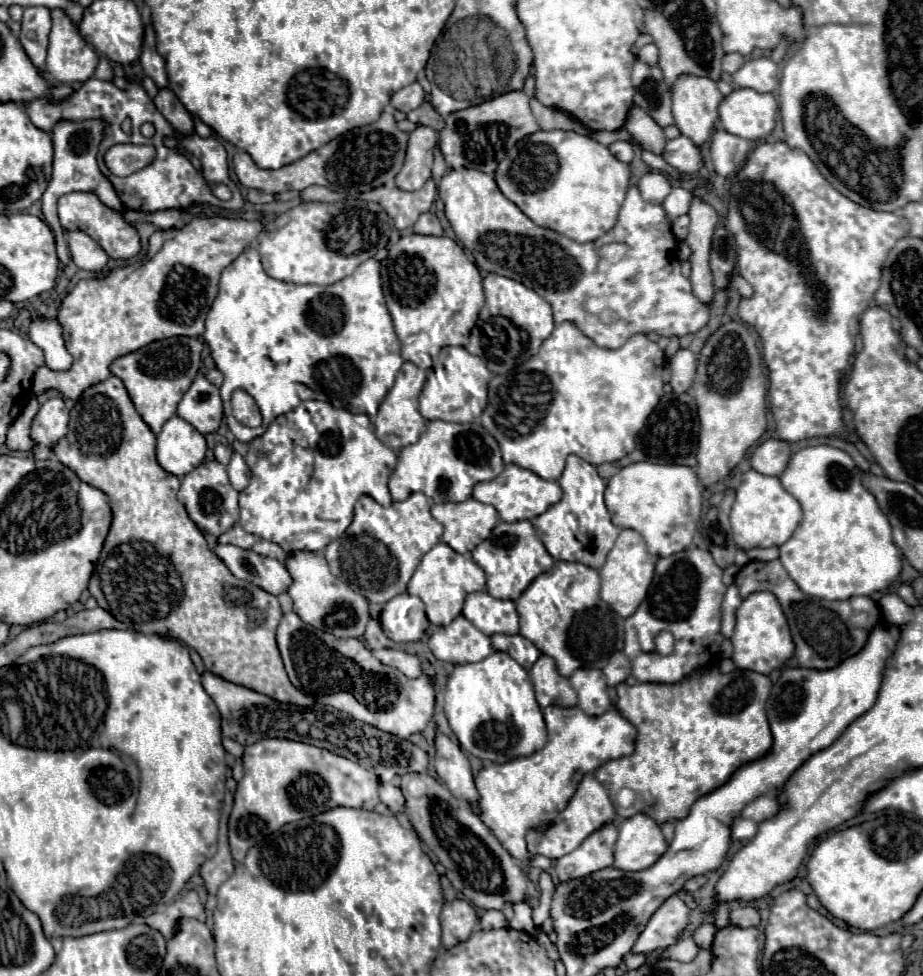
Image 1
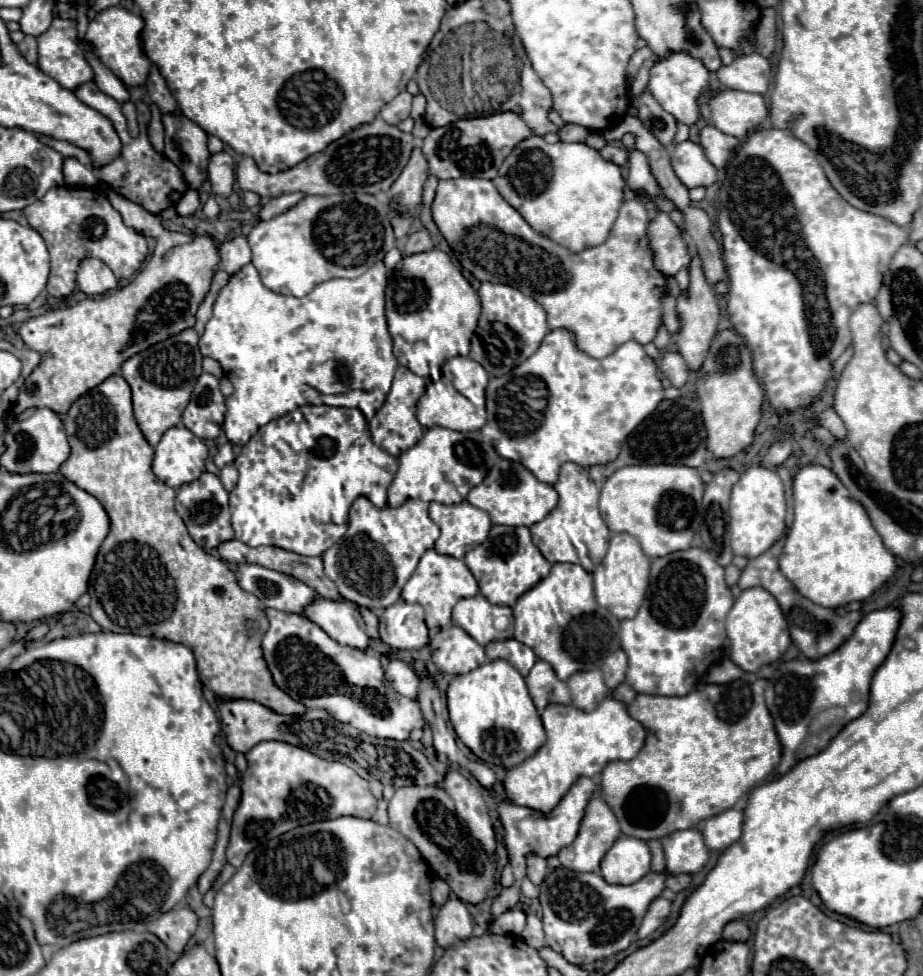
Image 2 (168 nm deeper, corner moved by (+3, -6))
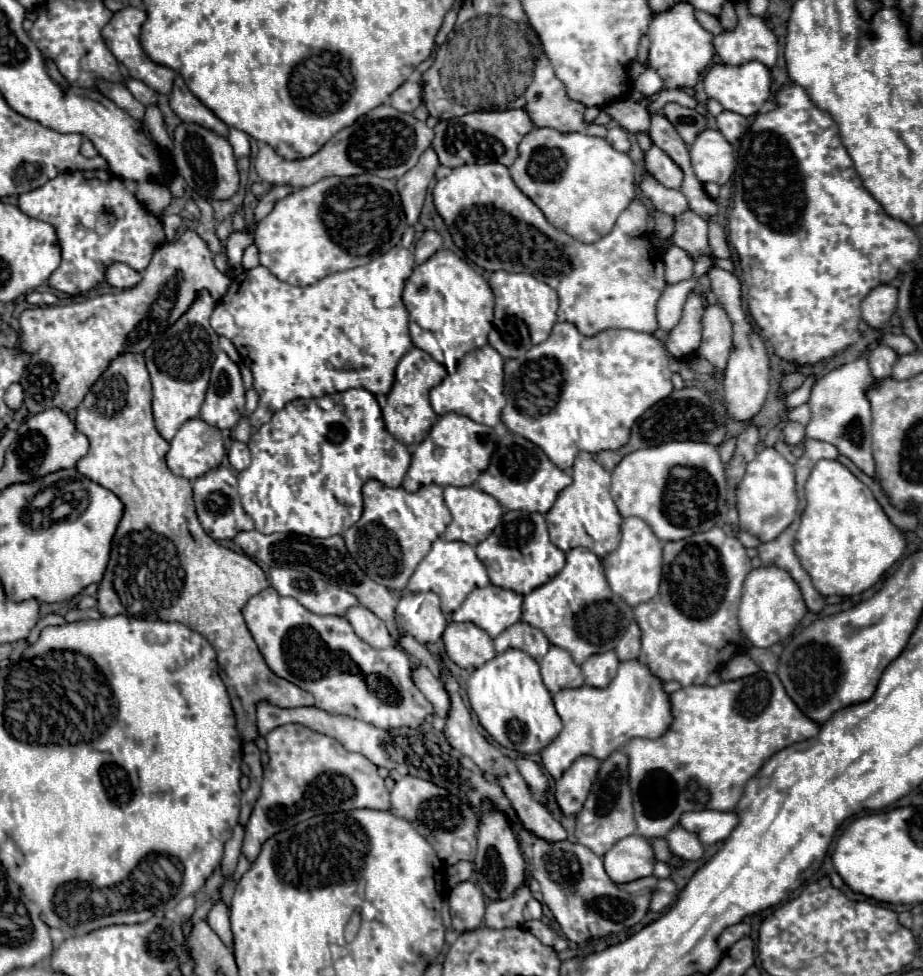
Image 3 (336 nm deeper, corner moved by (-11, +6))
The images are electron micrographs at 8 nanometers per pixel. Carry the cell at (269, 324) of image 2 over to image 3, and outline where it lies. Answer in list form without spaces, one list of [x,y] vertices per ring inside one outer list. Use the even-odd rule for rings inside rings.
[[[393,247],[363,267],[333,273],[309,287],[293,287],[283,283],[275,279],[275,275],[271,275],[271,271],[267,271],[263,265],[249,269],[247,279],[245,273],[237,277],[229,291],[217,301],[217,307],[211,315],[211,327],[217,331],[217,335],[229,337],[233,341],[239,355],[243,357],[243,363],[253,373],[253,387],[259,393],[259,405],[251,415],[251,425],[255,429],[261,427],[289,401],[303,395],[321,397],[353,387],[363,387],[373,395],[387,395],[395,379],[397,361],[413,347],[407,329],[409,313],[401,301],[403,285],[409,279],[413,267],[413,253],[403,247]]]

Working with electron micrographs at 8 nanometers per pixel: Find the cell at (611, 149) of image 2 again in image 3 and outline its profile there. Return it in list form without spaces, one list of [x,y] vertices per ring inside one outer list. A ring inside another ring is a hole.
[[[621,127],[609,129],[605,139],[607,139],[607,141],[611,143],[611,147],[615,147],[617,151],[629,151],[629,147],[631,147],[631,141],[629,141],[629,133],[627,133],[625,129],[621,129]]]

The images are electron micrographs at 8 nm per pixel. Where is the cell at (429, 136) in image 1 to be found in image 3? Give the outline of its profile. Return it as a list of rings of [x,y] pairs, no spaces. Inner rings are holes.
[[[427,149],[419,163],[407,171],[407,175],[403,175],[403,187],[399,187],[399,195],[401,195],[401,203],[403,203],[403,211],[407,217],[407,225],[415,225],[427,195],[427,187],[431,183],[431,179],[435,177],[435,171],[439,167],[439,159],[435,155],[433,149]]]

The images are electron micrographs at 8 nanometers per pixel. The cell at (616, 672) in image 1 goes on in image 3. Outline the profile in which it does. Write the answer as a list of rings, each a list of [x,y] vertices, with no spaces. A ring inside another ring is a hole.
[[[633,621],[625,635],[619,639],[617,647],[615,647],[615,653],[621,661],[629,661],[629,659],[637,659],[639,657],[639,651],[641,651],[641,629],[639,625]]]

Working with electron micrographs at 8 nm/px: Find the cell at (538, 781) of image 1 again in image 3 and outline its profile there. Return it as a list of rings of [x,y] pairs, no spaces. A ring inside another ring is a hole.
[[[637,659],[621,661],[615,679],[607,687],[595,689],[583,685],[577,689],[563,689],[553,695],[553,703],[563,721],[563,729],[541,753],[543,767],[553,779],[559,779],[559,775],[563,775],[563,771],[579,755],[595,755],[597,759],[605,759],[611,751],[623,749],[633,737],[661,737],[673,721],[671,701],[663,691],[661,679]]]

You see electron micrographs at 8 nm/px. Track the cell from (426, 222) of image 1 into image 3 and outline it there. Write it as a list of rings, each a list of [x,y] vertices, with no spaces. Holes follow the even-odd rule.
[[[425,231],[423,237],[415,243],[415,263],[425,263],[433,253],[437,253],[443,247],[443,239],[435,231]]]

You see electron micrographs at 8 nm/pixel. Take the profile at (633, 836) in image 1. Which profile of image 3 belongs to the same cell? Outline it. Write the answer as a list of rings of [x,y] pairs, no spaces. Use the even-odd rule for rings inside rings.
[[[629,835],[605,853],[603,865],[615,883],[629,883],[653,873],[655,855],[647,839],[641,835]]]

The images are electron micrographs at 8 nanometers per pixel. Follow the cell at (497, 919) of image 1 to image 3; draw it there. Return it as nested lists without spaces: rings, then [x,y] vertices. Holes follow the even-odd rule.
[[[531,899],[525,907],[525,919],[541,919],[543,915],[543,905],[537,899]]]

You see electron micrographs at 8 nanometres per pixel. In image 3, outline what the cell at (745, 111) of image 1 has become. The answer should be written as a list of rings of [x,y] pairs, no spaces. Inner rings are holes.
[[[747,61],[747,63],[735,65],[735,67],[725,65],[725,63],[715,63],[707,69],[707,73],[703,77],[703,89],[705,89],[707,97],[717,99],[723,105],[724,110],[735,111],[743,117],[751,117],[769,99],[771,77],[769,77],[769,69],[759,61]]]

